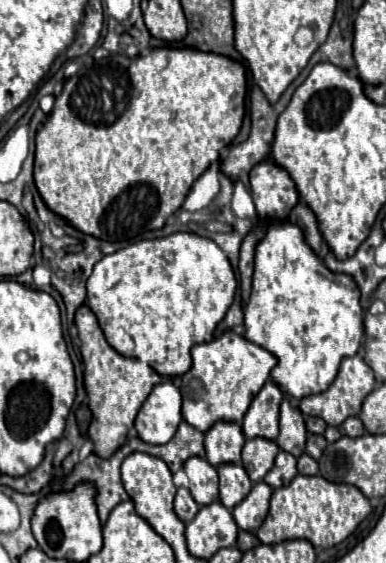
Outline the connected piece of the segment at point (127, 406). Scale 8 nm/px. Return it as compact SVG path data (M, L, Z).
M81 305L75 315L75 325L81 339L81 357L85 365L85 391L91 409L89 439L93 441L93 453L101 459L109 459L127 439L127 431L133 427L135 415L151 389L163 381L147 363L119 355L105 339L97 317L87 305Z

